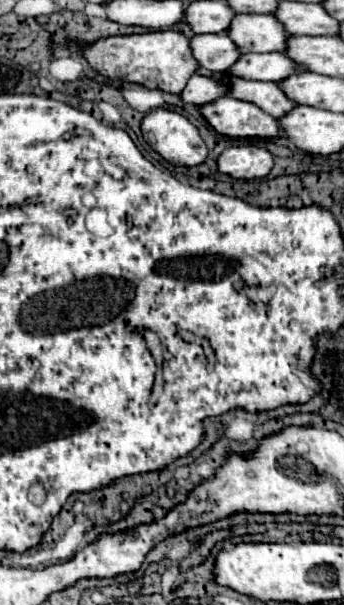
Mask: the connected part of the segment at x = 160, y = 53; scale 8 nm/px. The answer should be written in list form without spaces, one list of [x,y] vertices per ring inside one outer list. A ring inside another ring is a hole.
[[[151,31],[143,35],[105,37],[95,45],[83,49],[85,59],[105,77],[139,83],[147,89],[161,89],[165,93],[181,95],[187,81],[197,73],[199,61],[191,53],[191,41],[179,31]]]

